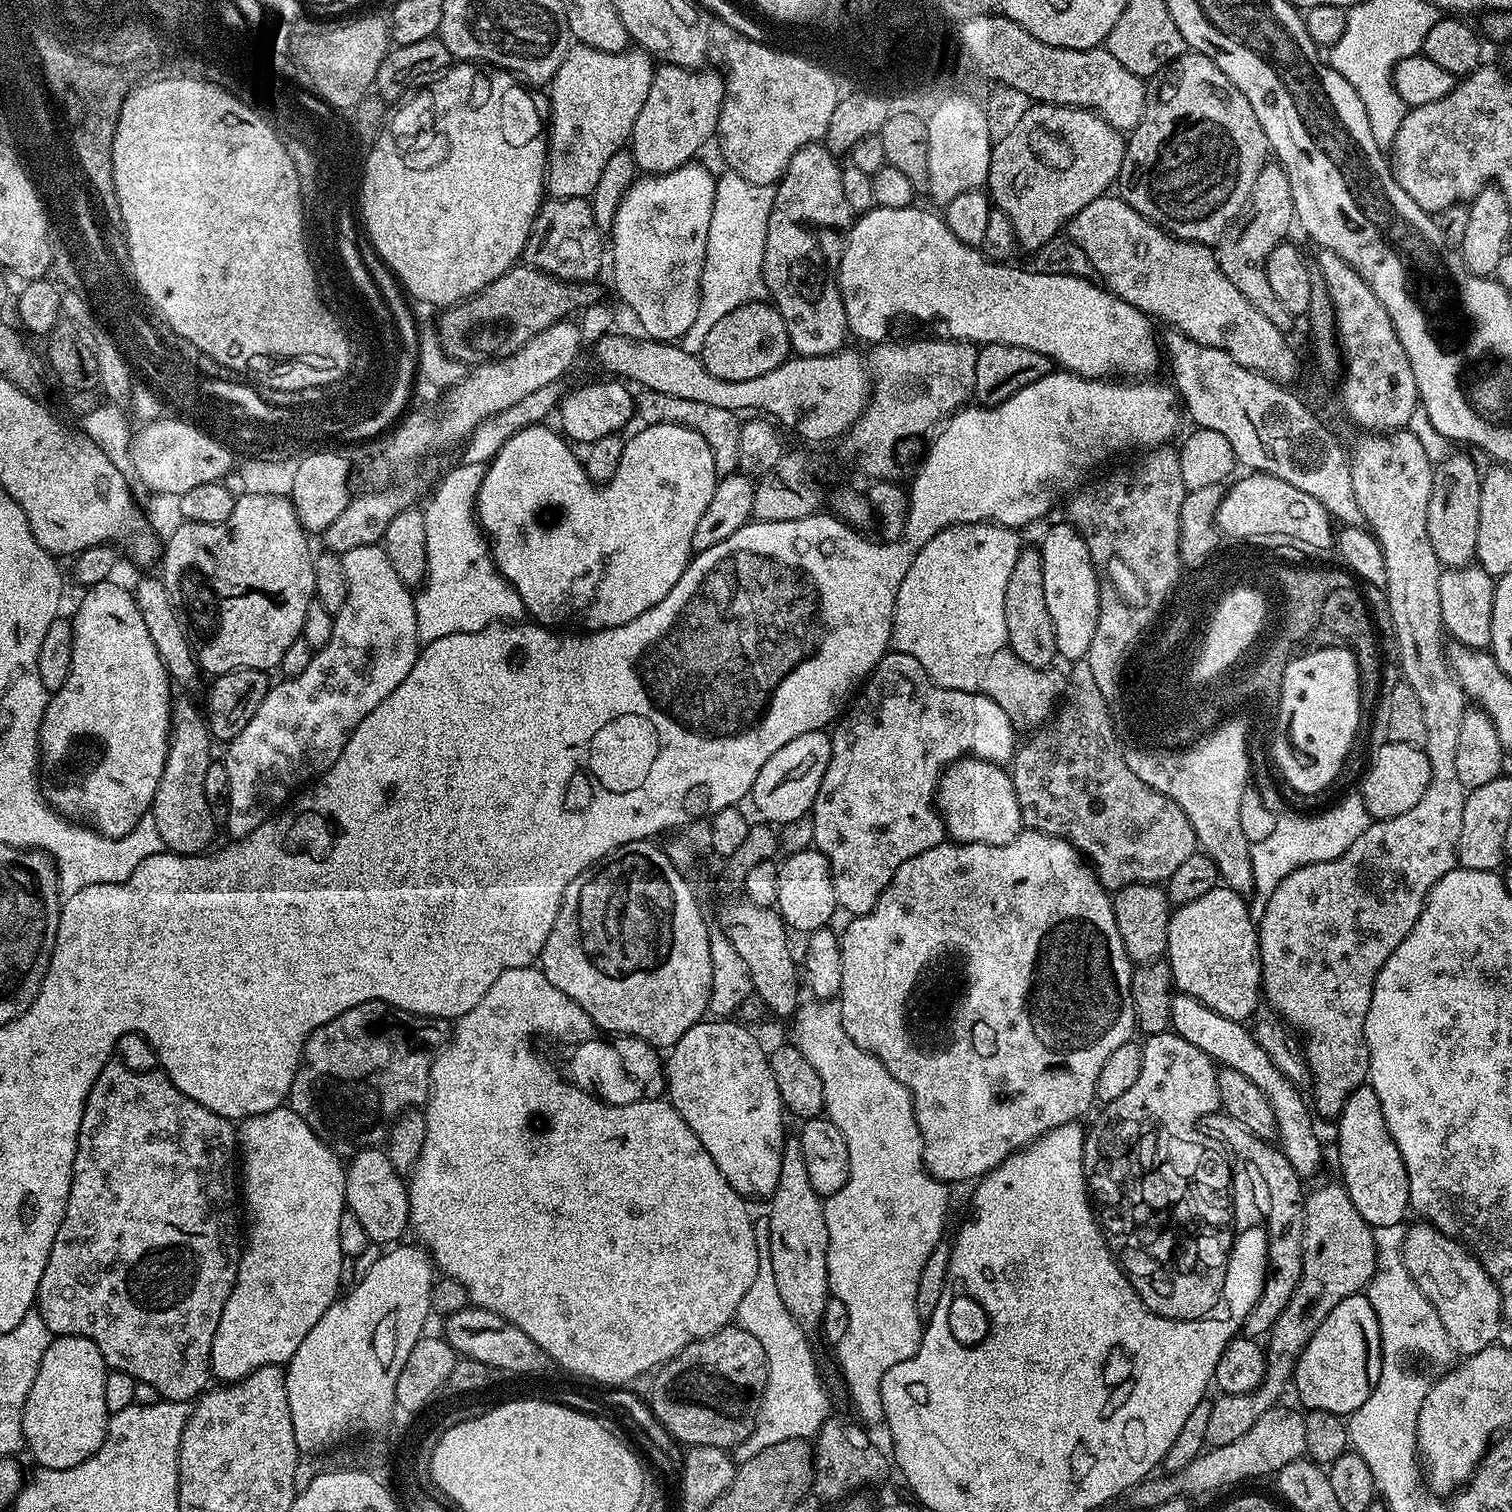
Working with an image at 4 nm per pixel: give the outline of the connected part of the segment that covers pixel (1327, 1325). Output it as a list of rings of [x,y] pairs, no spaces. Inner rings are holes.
[[[1364,1294],[1342,1298],[1342,1302],[1322,1318],[1322,1326],[1314,1330],[1314,1338],[1306,1342],[1296,1363],[1294,1392],[1296,1388],[1296,1396],[1305,1404],[1305,1409],[1326,1410],[1347,1418],[1370,1398],[1381,1366],[1380,1331],[1374,1306],[1370,1306]]]

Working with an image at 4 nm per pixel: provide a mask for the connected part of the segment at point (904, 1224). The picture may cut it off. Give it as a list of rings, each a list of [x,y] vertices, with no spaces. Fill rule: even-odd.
[[[832,1002],[801,1003],[791,1017],[791,1043],[818,1070],[824,1091],[824,1112],[827,1119],[842,1130],[850,1150],[850,1170],[842,1190],[824,1200],[827,1230],[827,1282],[829,1293],[846,1307],[849,1325],[842,1342],[834,1346],[844,1384],[852,1395],[852,1404],[860,1411],[865,1425],[884,1424],[880,1386],[886,1370],[906,1362],[918,1350],[922,1321],[916,1310],[918,1274],[926,1266],[926,1258],[941,1243],[944,1215],[948,1212],[948,1188],[943,1180],[935,1180],[924,1168],[922,1138],[914,1114],[912,1095],[880,1059],[850,1042],[842,1030],[840,1010]]]

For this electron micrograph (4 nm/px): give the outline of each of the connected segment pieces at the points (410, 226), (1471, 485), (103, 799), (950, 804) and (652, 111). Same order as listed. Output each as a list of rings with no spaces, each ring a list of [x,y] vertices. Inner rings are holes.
[[[456,62],[445,68],[424,87],[412,94],[417,96],[409,95],[389,115],[382,134],[376,139],[376,144],[369,150],[369,156],[364,162],[362,175],[358,181],[358,200],[360,196],[360,212],[364,215],[364,228],[372,239],[369,240],[371,247],[375,248],[385,264],[391,268],[392,275],[402,285],[403,291],[413,301],[421,300],[424,304],[451,306],[481,292],[487,284],[494,282],[523,257],[532,224],[546,196],[548,167],[548,137],[544,133],[546,116],[545,113],[544,116],[540,113],[535,98],[527,92],[529,89],[513,73],[495,66],[481,66],[476,62]]]
[[[1448,456],[1435,465],[1426,530],[1430,530],[1430,546],[1434,546],[1434,554],[1438,554],[1438,562],[1444,568],[1464,568],[1475,561],[1481,479],[1481,469],[1476,469],[1475,462],[1468,456]]]
[[[111,579],[104,580],[100,584],[93,584],[88,592],[80,600],[76,608],[76,616],[72,620],[72,661],[70,662],[70,674],[66,682],[56,692],[51,693],[48,705],[42,718],[40,727],[40,758],[39,767],[42,769],[42,791],[44,799],[51,808],[56,809],[62,816],[77,822],[83,821],[103,836],[109,836],[117,840],[134,830],[134,826],[140,824],[141,818],[149,815],[152,807],[152,799],[158,790],[158,782],[162,778],[162,770],[168,757],[168,738],[172,731],[172,701],[174,699],[174,684],[169,677],[168,667],[158,658],[158,650],[154,650],[154,638],[150,638],[150,630],[146,630],[146,622],[142,622],[142,614],[136,605],[136,597],[128,592],[120,584],[112,584]]]
[[[969,754],[961,759],[947,765],[944,771],[940,774],[940,782],[936,786],[936,798],[934,801],[935,807],[940,813],[940,819],[944,821],[944,831],[957,844],[1005,844],[1015,838],[1022,831],[1022,821],[1020,818],[1020,807],[1018,806],[1018,798],[1016,791],[1012,785],[1011,775],[1007,771],[1003,772],[1003,767],[1000,764],[991,764],[988,760],[978,760],[975,756]]]
[[[661,63],[652,73],[650,94],[646,94],[646,102],[642,102],[642,110],[638,110],[638,118],[632,127],[630,151],[636,160],[636,167],[644,174],[661,174],[673,172],[675,168],[689,163],[692,156],[708,139],[717,135],[716,127],[724,101],[724,76],[719,71],[704,72],[691,68],[679,68],[673,64]]]

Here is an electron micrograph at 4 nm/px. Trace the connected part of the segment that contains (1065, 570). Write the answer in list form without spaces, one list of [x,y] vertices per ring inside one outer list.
[[[1071,523],[1056,524],[1044,536],[1044,541],[1038,544],[1038,551],[1042,560],[1042,586],[1046,596],[1046,610],[1050,610],[1050,622],[1054,626],[1054,642],[1057,653],[1065,656],[1068,662],[1083,660],[1090,650],[1090,642],[1094,638],[1095,626],[1098,625],[1099,614],[1099,582],[1095,565],[1088,543],[1072,527]]]

